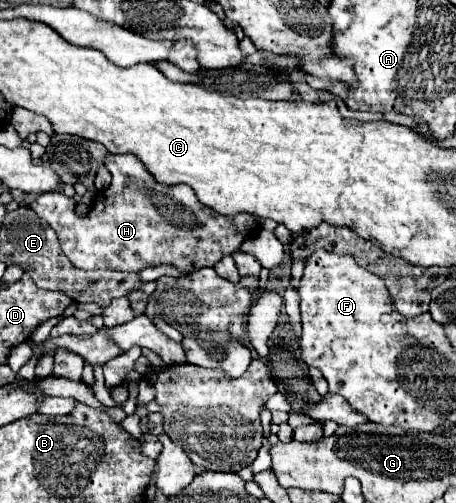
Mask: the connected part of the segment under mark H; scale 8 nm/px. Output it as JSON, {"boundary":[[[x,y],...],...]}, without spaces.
{"boundary":[[[108,154],[106,156],[106,168],[112,174],[112,184],[104,190],[98,192],[94,198],[94,206],[88,212],[88,216],[80,218],[74,212],[74,200],[68,198],[62,192],[44,192],[40,194],[30,206],[32,210],[48,220],[52,228],[56,230],[60,238],[60,246],[64,254],[76,264],[76,268],[82,270],[96,270],[96,268],[108,268],[108,270],[120,270],[120,272],[140,272],[148,266],[158,266],[158,264],[170,264],[176,266],[184,274],[192,274],[198,268],[214,266],[218,260],[222,260],[226,254],[232,254],[234,250],[240,248],[242,240],[246,234],[252,234],[256,230],[256,222],[248,214],[238,214],[234,218],[214,214],[212,208],[204,206],[198,202],[194,190],[186,184],[160,184],[156,182],[140,162],[134,160],[130,154]]]}

